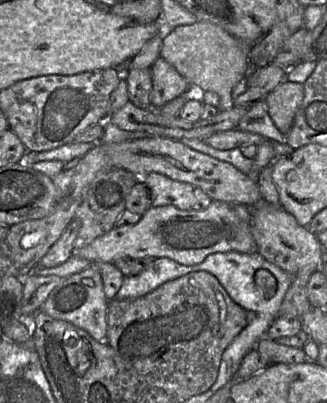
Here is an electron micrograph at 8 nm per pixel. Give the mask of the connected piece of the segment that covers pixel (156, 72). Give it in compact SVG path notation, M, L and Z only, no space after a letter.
M159 57L150 67L152 75L152 92L150 95L151 108L161 108L174 98L194 93L190 90L188 81L180 75L174 66Z

